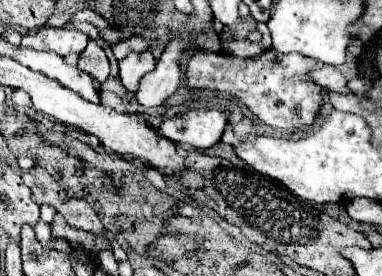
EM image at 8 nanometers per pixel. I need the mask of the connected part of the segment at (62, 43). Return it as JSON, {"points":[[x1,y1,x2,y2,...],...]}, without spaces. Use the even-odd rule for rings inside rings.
{"points":[[41,27,35,33,27,33,23,35,21,45,23,47,31,47,37,51,53,51,61,57,69,55,69,53,81,53,87,47,89,39,87,35,75,31,75,29,65,29,65,27]]}

